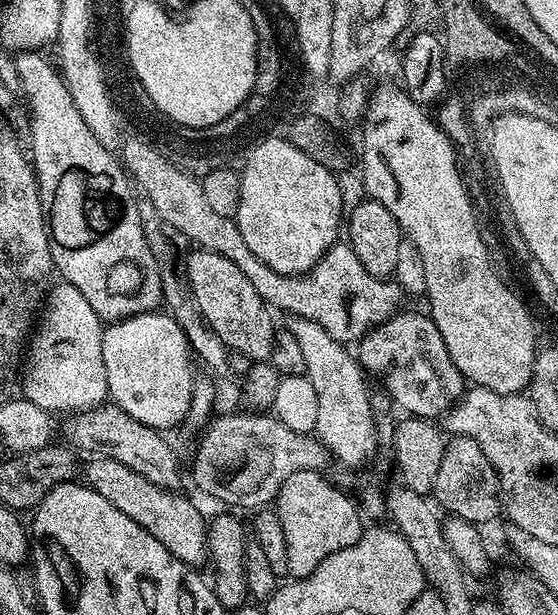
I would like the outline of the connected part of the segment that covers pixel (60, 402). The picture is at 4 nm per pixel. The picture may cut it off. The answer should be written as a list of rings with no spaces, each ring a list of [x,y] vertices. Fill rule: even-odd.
[[[60,281],[47,290],[20,373],[20,391],[26,400],[51,413],[82,412],[103,404],[107,391],[104,371],[104,323],[76,287]]]

